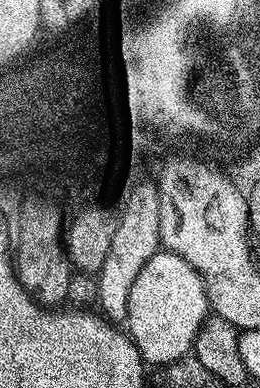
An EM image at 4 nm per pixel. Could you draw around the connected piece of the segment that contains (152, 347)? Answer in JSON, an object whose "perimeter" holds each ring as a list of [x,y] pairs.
{"perimeter":[[[159,251],[147,259],[131,287],[127,332],[141,353],[142,361],[153,367],[169,365],[190,356],[201,325],[210,313],[205,284],[195,267],[178,253]]]}

